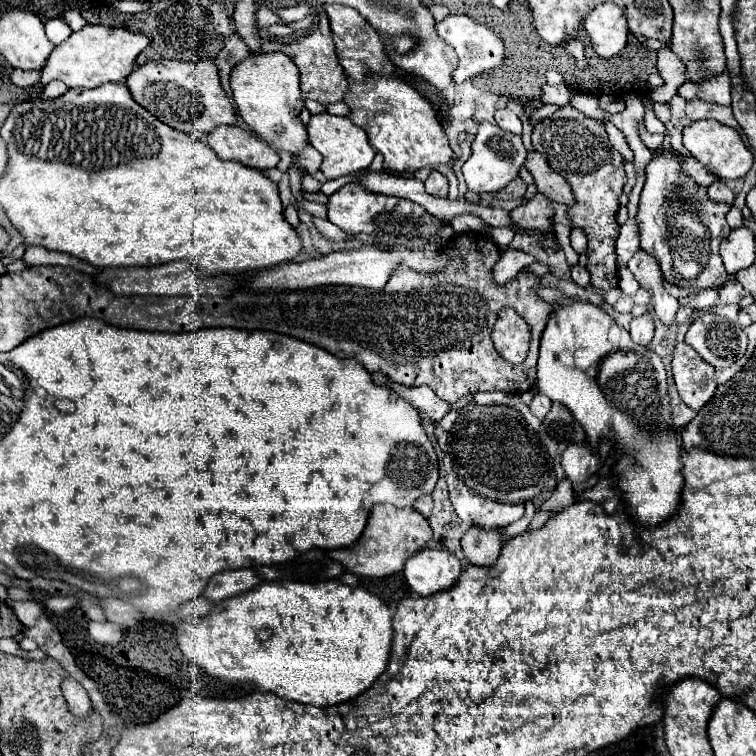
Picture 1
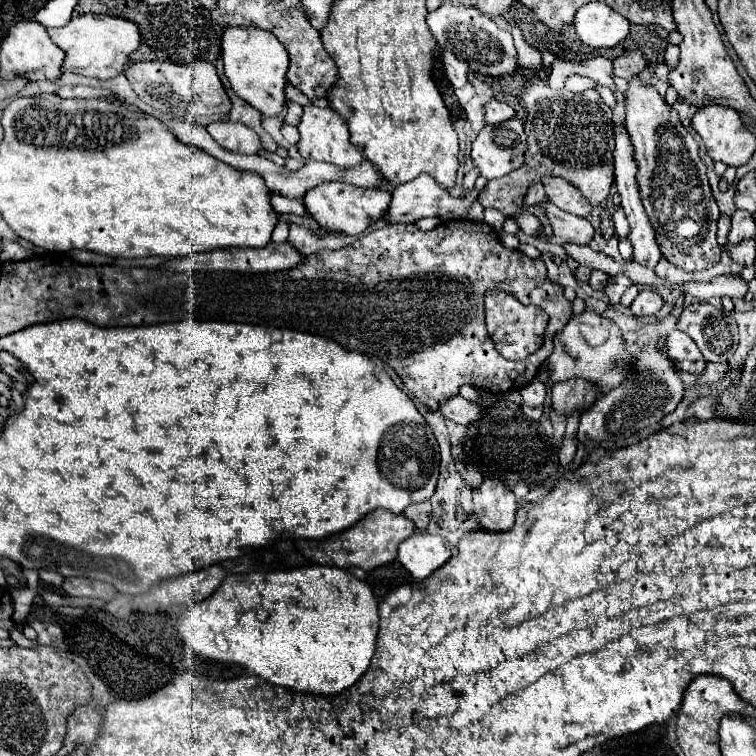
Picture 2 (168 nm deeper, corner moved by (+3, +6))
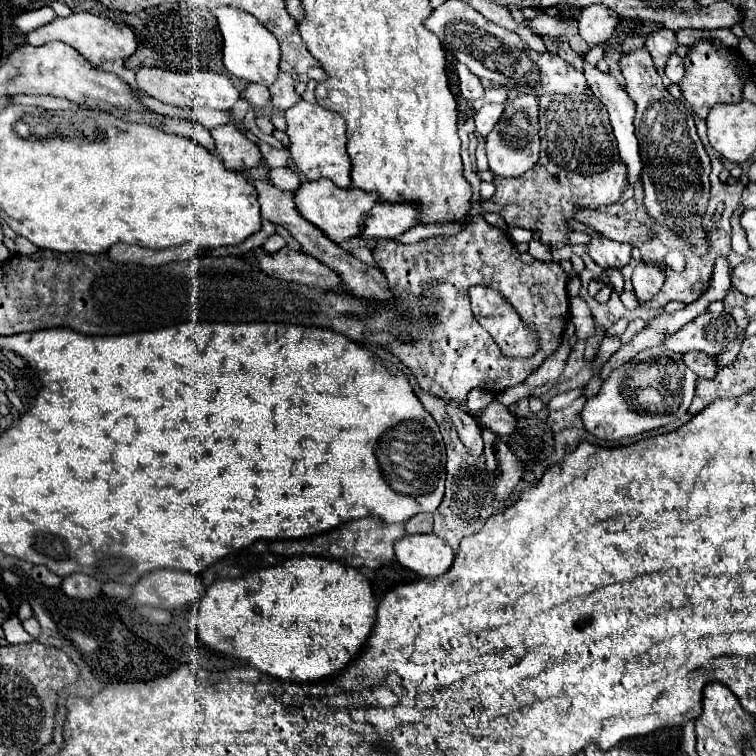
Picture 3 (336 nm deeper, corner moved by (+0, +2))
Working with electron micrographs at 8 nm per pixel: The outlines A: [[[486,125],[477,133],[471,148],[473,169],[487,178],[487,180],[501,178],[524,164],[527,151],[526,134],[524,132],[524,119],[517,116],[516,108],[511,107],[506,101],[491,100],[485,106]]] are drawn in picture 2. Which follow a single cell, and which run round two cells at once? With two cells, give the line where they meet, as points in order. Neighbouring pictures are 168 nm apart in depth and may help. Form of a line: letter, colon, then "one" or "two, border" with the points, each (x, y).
A: two, border (516, 116), (502, 121), (488, 125)

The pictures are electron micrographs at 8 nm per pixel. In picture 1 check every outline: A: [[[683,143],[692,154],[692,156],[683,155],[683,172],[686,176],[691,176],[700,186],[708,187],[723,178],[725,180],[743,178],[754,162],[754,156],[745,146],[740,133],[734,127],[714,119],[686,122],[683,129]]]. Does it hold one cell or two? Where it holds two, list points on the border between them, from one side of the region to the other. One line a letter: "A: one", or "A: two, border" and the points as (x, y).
A: two, border (691, 156), (697, 159), (709, 173), (712, 173), (718, 179)

